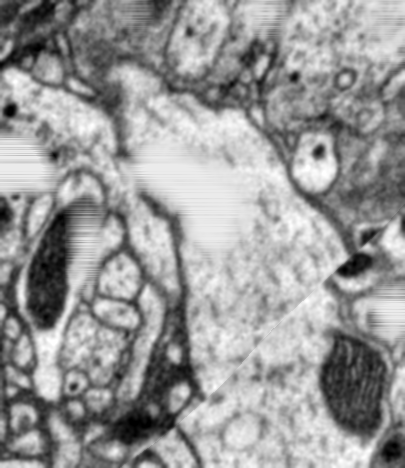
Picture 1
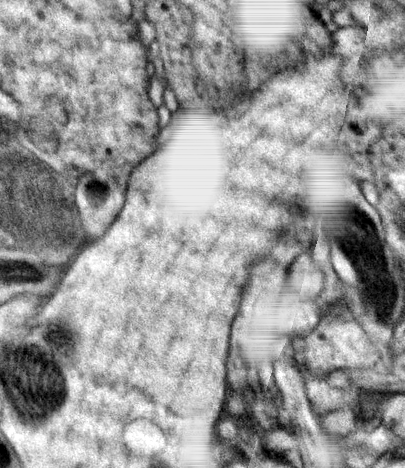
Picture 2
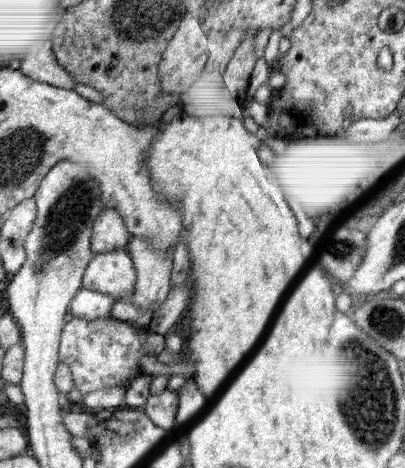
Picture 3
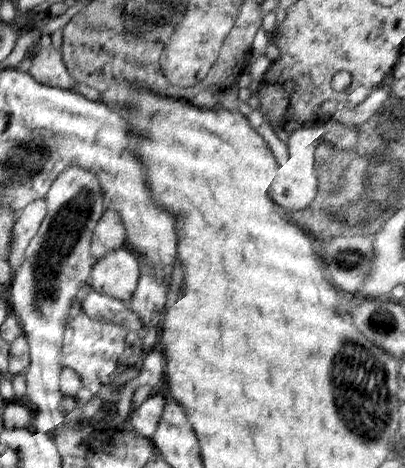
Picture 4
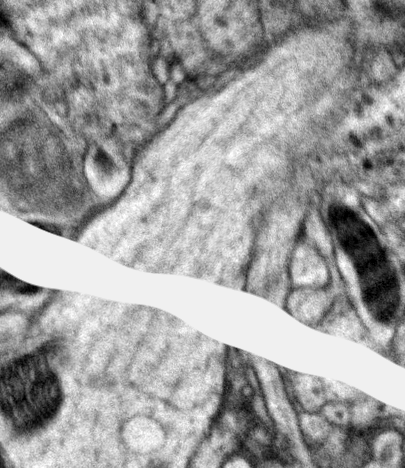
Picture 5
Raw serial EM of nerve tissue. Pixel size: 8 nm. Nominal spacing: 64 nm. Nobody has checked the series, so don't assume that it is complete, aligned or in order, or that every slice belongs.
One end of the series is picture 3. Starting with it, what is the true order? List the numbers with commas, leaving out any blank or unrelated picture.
3, 4, 1, 5, 2

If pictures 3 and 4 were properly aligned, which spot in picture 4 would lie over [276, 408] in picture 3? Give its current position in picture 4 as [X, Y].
[283, 442]

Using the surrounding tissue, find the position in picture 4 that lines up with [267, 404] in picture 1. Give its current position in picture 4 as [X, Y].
[272, 402]

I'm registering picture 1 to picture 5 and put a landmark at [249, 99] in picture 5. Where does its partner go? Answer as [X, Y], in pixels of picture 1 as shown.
[181, 121]

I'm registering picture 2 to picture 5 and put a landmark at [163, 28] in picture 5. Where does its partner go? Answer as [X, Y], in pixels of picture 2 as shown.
[157, 52]

